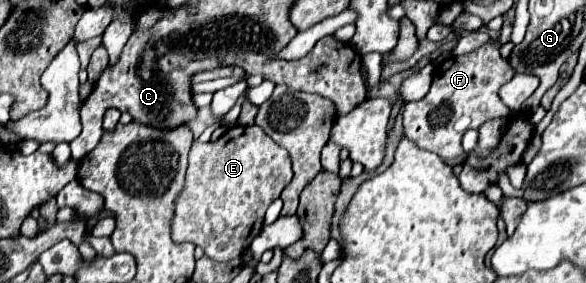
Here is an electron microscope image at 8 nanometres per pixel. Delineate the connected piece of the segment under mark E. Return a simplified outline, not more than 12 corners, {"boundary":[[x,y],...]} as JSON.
{"boundary":[[257,125],[189,151],[173,241],[241,257],[291,177]]}

